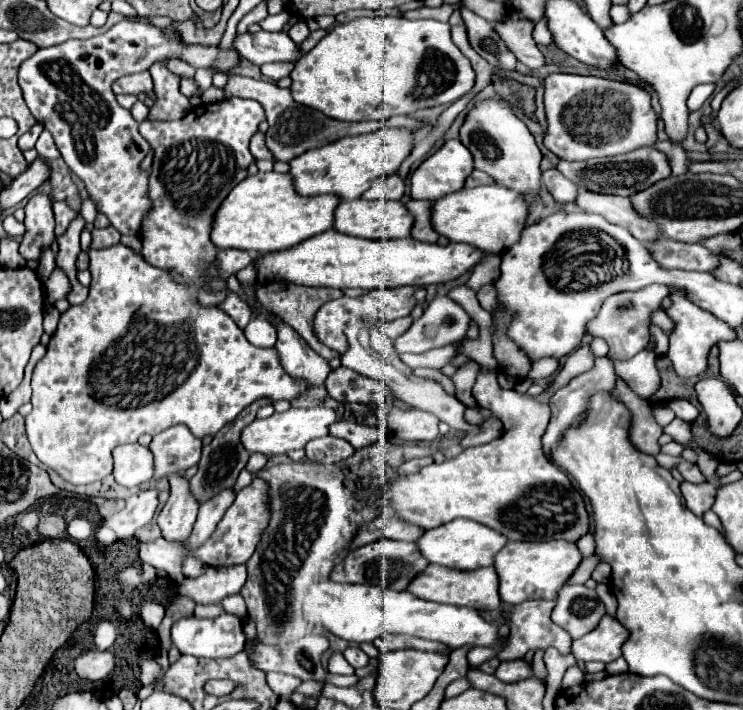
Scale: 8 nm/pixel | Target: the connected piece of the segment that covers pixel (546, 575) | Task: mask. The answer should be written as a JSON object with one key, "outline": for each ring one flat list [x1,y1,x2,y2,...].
{"outline":[[568,540,508,541,496,554,494,568,500,576,500,598,508,604,544,598,556,600,558,590,568,582,580,566,582,554,574,542]]}

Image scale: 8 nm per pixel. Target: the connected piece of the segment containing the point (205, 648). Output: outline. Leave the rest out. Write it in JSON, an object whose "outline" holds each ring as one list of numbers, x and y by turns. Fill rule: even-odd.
{"outline":[[220,614,216,618,182,618,172,626,172,642,182,654,192,654,198,658,228,658,244,648,246,636,242,630,242,620,234,614]]}

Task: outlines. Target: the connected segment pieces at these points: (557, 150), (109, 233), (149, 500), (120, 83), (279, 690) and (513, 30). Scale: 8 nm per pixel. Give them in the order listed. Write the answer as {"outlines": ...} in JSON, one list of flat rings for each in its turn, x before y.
{"outlines":[[[550,74,544,80,544,106,548,130,544,144,562,160,590,160,602,156,618,156,636,148,654,146,656,138,656,112,650,104,650,94,624,80,578,76,578,74]],[[112,225,102,229,94,228,91,236,90,249,108,248,118,244,121,238,121,234]],[[142,490,126,500,124,510,106,518,106,526,110,526,120,540,132,538,134,532,146,526,158,508,158,490]],[[138,72,130,76,122,76,112,84,114,94,146,94,152,100,155,100,153,93,153,80,150,78,150,72]],[[267,672,267,683,276,694,294,694,294,690,300,686,300,680,294,676,278,674,278,672]],[[510,12,504,22,496,24,496,32,506,42,506,46,516,54,516,58,528,68,538,70,546,66,546,60,532,38,532,28,534,28,532,22,524,20,520,14,514,12]]]}

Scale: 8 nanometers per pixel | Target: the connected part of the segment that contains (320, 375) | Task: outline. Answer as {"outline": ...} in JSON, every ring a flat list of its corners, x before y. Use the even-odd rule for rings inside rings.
{"outline":[[280,320,276,324,276,332,278,332,278,340,276,340,274,348,280,356,280,364,284,364,284,370,290,376,306,378,308,386,324,384,326,376,330,374,328,362,322,356,318,356,304,342,304,338,284,320]]}

